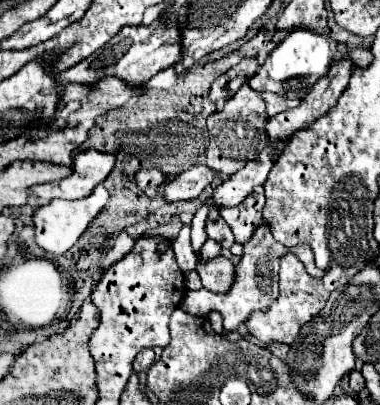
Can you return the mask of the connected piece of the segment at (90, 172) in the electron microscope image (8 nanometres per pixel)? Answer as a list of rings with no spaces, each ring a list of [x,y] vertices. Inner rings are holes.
[[[79,150],[73,156],[71,176],[59,182],[37,184],[35,188],[31,188],[31,194],[43,200],[55,200],[55,198],[79,200],[83,196],[89,196],[91,190],[107,178],[107,174],[113,170],[113,164],[115,164],[113,154],[103,154],[97,150]]]

